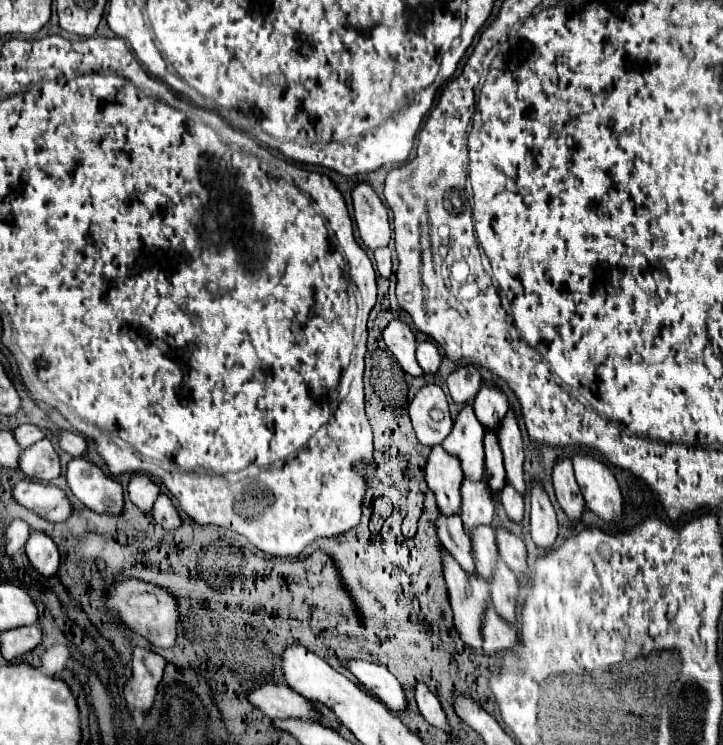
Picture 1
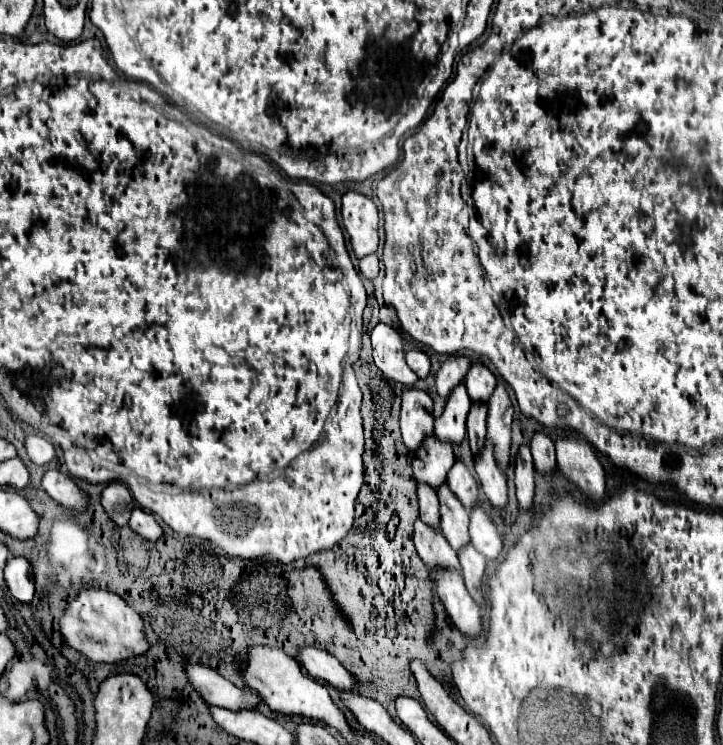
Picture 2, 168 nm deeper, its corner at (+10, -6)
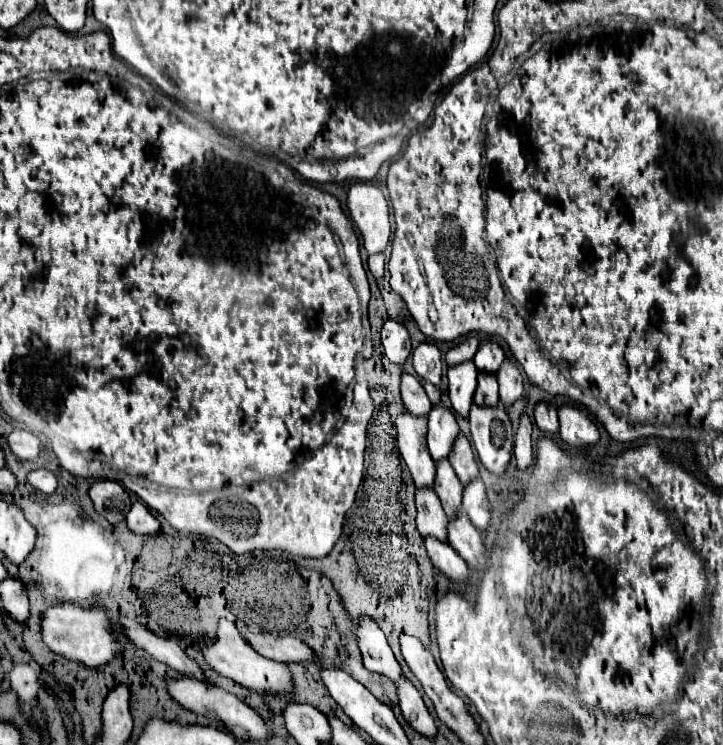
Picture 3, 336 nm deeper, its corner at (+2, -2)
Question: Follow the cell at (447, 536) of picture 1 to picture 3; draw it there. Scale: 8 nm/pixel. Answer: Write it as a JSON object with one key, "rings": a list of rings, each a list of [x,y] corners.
{"rings":[[[407,409],[395,419],[397,427],[397,447],[411,471],[411,477],[417,487],[431,487],[435,479],[435,461],[429,457],[425,445],[427,433],[427,415],[415,417]]]}

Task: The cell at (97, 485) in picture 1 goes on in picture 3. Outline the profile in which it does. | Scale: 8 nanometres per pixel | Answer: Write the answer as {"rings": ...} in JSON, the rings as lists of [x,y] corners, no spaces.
{"rings":[[[47,469],[29,471],[29,473],[27,473],[27,483],[29,483],[33,489],[37,489],[37,491],[41,491],[41,493],[47,493],[47,495],[57,489],[57,477],[55,477],[51,471],[47,471]]]}

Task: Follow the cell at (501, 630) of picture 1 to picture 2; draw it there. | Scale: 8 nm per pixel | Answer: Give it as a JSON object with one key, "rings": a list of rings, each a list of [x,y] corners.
{"rings":[[[433,571],[431,579],[435,583],[437,595],[443,601],[453,625],[467,637],[477,639],[483,631],[481,607],[473,601],[469,591],[463,585],[463,577],[457,571]]]}

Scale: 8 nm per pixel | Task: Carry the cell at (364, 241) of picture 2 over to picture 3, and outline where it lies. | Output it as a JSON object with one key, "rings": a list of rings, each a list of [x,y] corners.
{"rings":[[[371,183],[351,185],[347,209],[363,237],[367,253],[383,253],[389,241],[389,207],[381,189]]]}

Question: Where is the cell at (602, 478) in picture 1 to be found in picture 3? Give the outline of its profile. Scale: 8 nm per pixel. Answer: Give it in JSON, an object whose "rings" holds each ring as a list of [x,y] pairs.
{"rings":[[[571,405],[559,409],[559,433],[569,447],[583,447],[599,439],[599,429],[587,411]]]}

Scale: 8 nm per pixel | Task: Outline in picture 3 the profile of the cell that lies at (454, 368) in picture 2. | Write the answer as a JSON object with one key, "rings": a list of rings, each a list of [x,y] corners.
{"rings":[[[467,337],[465,341],[461,341],[453,349],[449,349],[449,353],[445,355],[447,365],[459,365],[459,363],[471,361],[477,353],[477,347],[479,347],[479,341],[475,337]]]}

